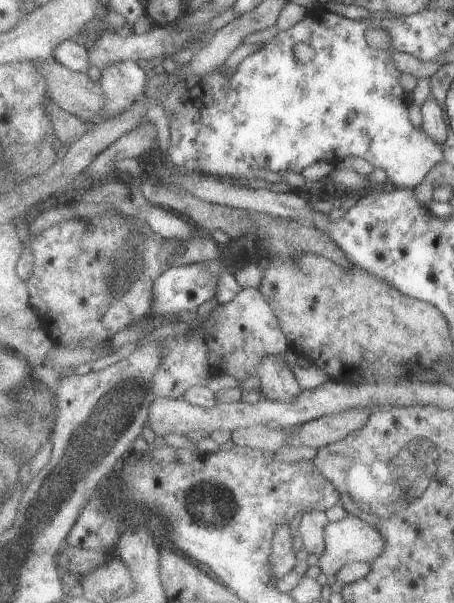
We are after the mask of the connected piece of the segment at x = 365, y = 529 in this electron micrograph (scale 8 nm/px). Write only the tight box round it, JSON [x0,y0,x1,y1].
[318,514,388,577]

